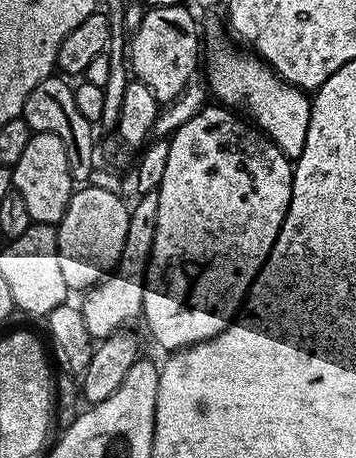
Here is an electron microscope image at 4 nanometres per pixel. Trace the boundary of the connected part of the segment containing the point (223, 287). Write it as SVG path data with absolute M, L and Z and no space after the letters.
M221 105L202 107L199 113L195 113L195 117L191 117L191 121L187 121L180 129L173 132L169 139L167 169L163 169L163 181L157 191L159 225L155 229L153 253L149 257L152 274L145 280L145 296L143 297L143 323L149 326L154 341L165 350L165 353L172 353L183 347L207 341L234 322L235 316L242 310L245 296L249 293L249 286L253 284L259 269L267 261L267 257L271 253L271 245L275 245L275 237L279 237L279 229L287 217L291 189L293 188L293 169L294 164L291 160L266 135L261 134L252 122L246 121L240 114Z

